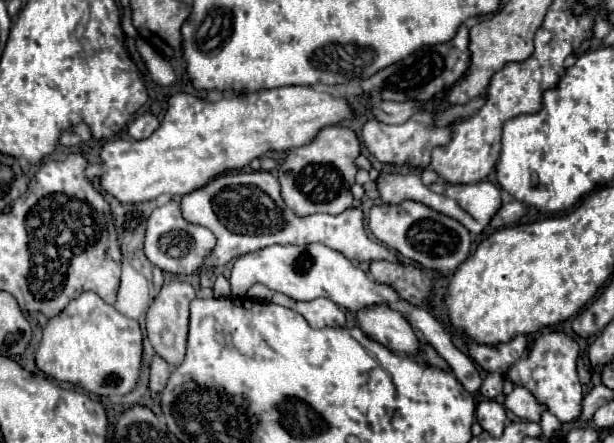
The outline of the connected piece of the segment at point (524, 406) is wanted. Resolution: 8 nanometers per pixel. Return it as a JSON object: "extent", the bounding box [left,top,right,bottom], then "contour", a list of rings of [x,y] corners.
{"extent":[505,386,547,422],"contour":[[[515,386],[515,390],[505,398],[505,408],[509,408],[521,420],[531,422],[539,422],[541,414],[547,410],[525,386]]]}

